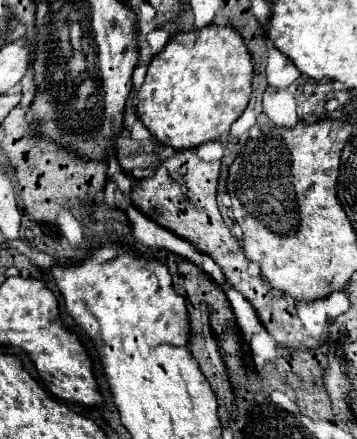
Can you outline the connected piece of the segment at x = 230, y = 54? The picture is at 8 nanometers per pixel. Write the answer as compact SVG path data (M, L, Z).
M212 23L208 25L208 29L176 33L148 65L146 81L138 89L138 117L158 143L174 147L176 151L194 149L196 145L202 145L206 141L224 139L230 131L230 125L246 109L248 97L252 93L252 75L252 55L248 53L244 39L234 27L222 27Z

